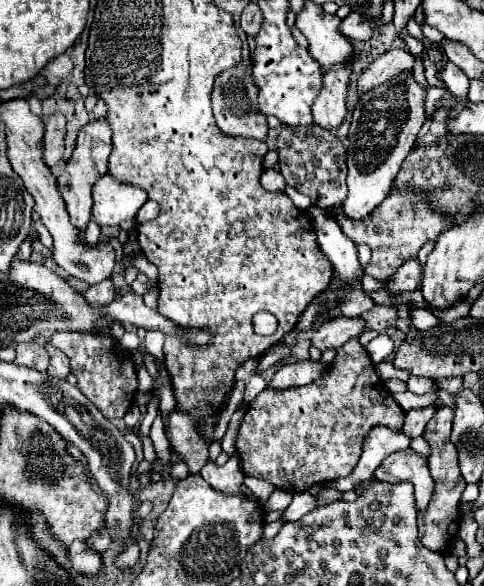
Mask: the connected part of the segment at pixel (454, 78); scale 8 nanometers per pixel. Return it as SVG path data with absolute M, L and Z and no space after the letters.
M448 62L446 64L446 68L444 68L444 72L440 74L440 78L442 78L442 82L446 84L446 88L456 96L456 98L466 98L466 94L468 94L468 76L456 66L456 64L452 64L452 62Z

